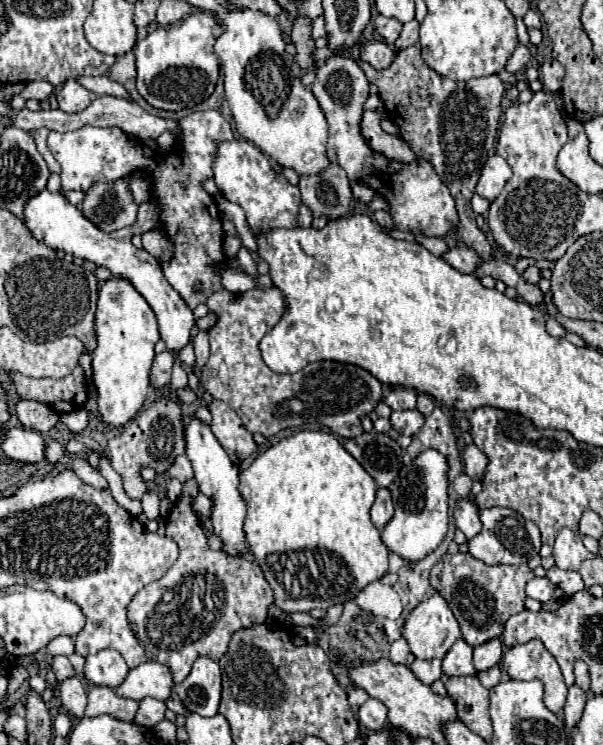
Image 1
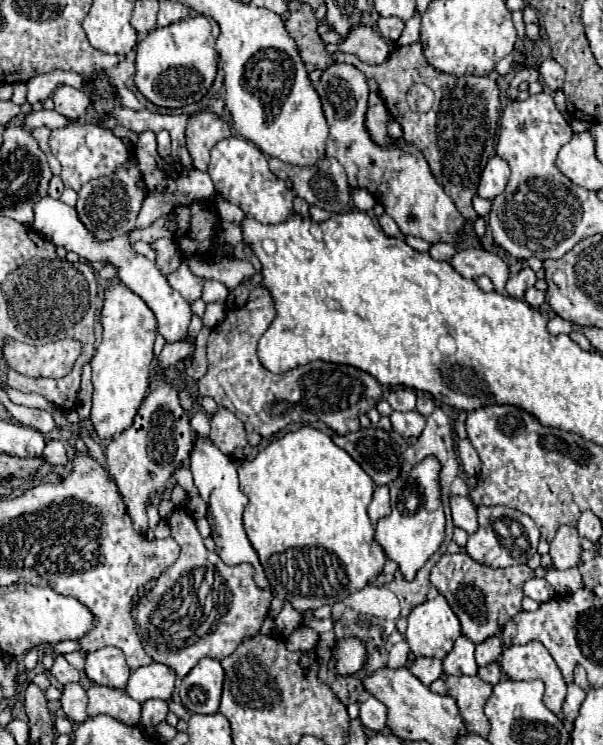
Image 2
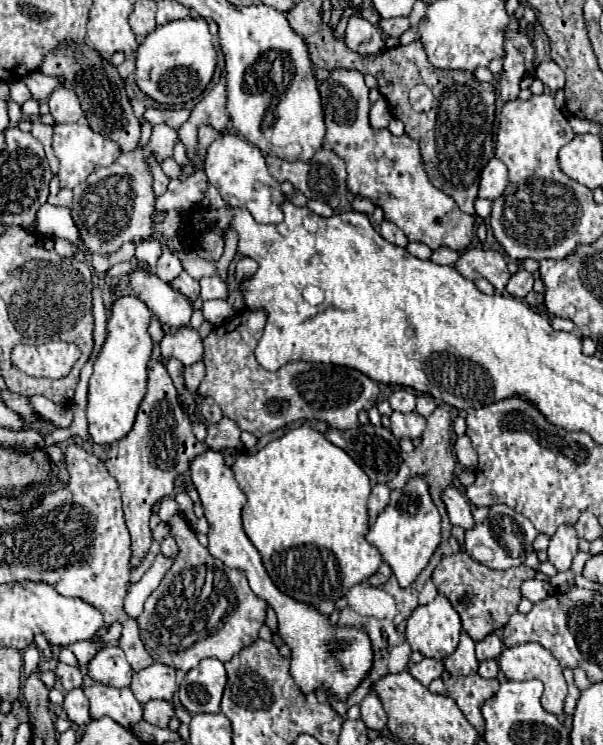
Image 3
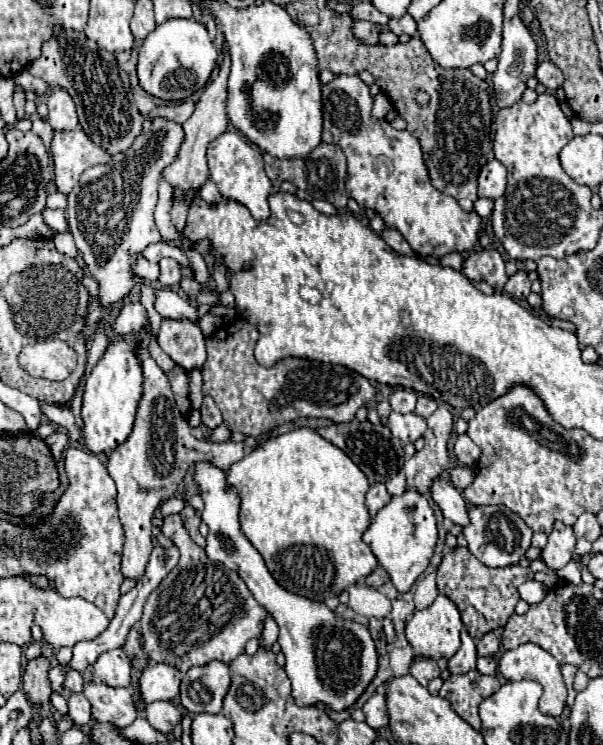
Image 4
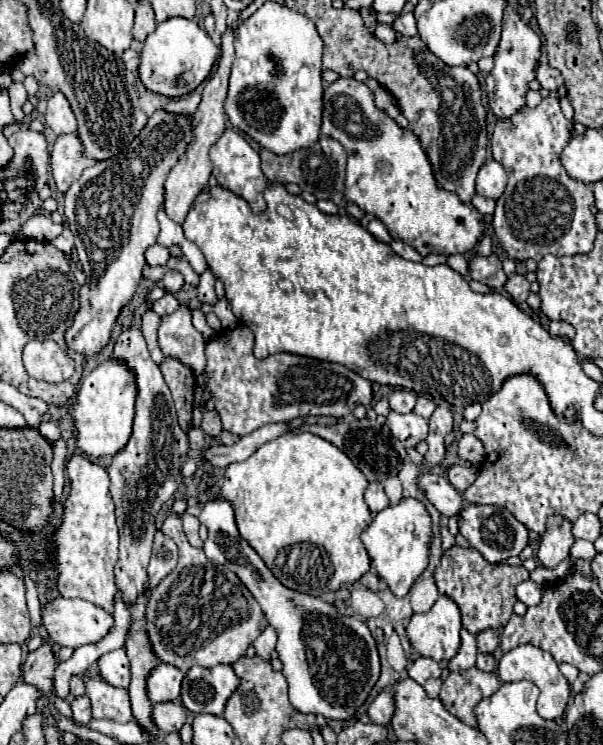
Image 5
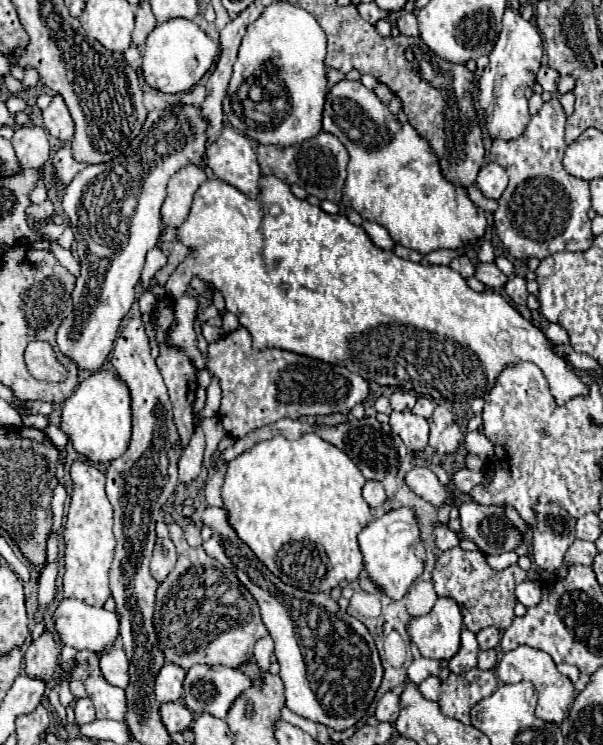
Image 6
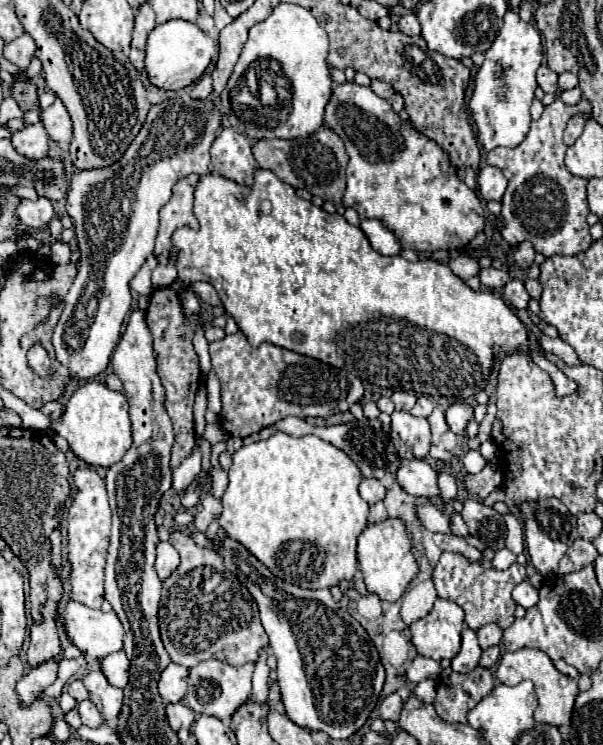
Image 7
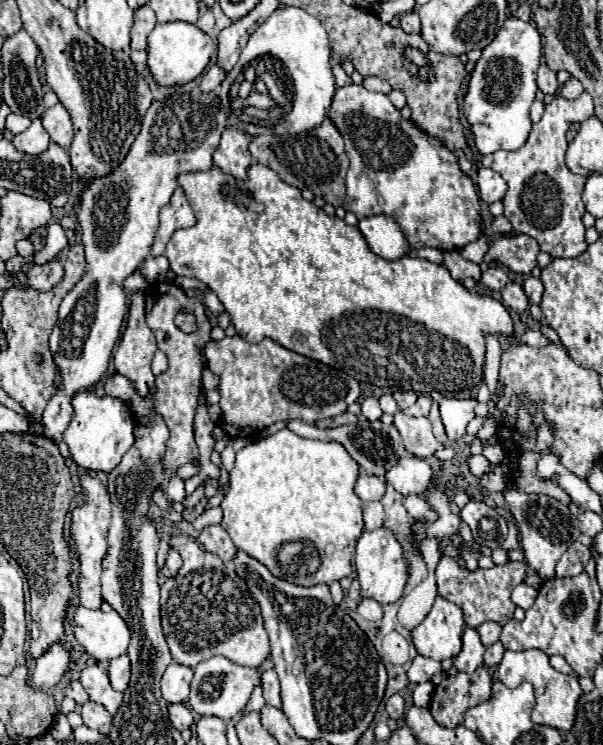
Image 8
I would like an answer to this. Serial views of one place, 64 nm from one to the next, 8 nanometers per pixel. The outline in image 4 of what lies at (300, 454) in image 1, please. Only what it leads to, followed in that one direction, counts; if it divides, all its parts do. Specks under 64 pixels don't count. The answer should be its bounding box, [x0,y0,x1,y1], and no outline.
[228,428,378,602]

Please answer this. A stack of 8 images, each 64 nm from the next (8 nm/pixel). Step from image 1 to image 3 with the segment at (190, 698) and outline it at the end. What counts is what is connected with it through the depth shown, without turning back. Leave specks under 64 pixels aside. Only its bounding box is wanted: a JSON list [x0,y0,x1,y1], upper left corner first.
[180,658,226,714]

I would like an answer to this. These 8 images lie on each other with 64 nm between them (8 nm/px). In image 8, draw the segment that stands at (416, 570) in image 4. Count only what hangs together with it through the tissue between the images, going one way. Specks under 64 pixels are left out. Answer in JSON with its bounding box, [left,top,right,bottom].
[356,526,408,604]

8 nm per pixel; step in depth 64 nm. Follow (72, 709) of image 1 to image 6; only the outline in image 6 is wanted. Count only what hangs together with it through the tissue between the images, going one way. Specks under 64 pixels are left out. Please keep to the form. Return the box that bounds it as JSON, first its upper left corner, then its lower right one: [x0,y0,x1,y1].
[74,698,94,726]

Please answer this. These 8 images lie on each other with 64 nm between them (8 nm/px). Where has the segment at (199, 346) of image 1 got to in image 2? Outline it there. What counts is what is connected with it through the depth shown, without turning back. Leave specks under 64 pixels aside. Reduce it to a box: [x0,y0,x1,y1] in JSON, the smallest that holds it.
[186,328,210,380]

